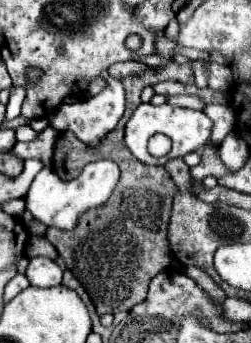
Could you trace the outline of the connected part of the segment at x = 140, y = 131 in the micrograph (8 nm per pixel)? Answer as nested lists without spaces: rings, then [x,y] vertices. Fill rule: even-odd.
[[[141,104],[141,106],[137,106],[137,110],[133,112],[133,116],[130,117],[125,125],[124,140],[137,160],[141,160],[143,164],[163,166],[165,162],[169,162],[173,158],[185,156],[187,152],[201,150],[201,146],[211,136],[211,128],[213,128],[213,122],[201,110],[189,110],[189,108],[179,108],[179,106],[169,106],[169,104],[161,104],[161,106]],[[155,134],[165,134],[171,140],[171,144],[173,144],[169,154],[165,154],[161,158],[151,156],[151,152],[147,148],[149,146],[149,138],[155,136]]]

